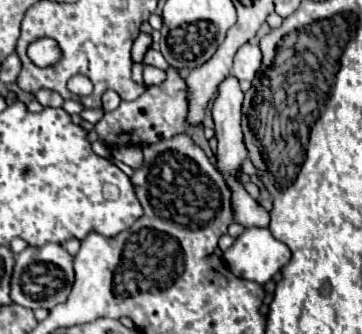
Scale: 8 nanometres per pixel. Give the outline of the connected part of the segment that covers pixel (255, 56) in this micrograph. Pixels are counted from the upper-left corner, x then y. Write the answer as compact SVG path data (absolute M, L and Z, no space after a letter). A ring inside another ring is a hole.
M248 42L244 46L240 46L240 50L234 56L234 66L232 66L232 74L238 80L254 80L254 74L258 72L262 60L262 52L258 48L256 42Z

